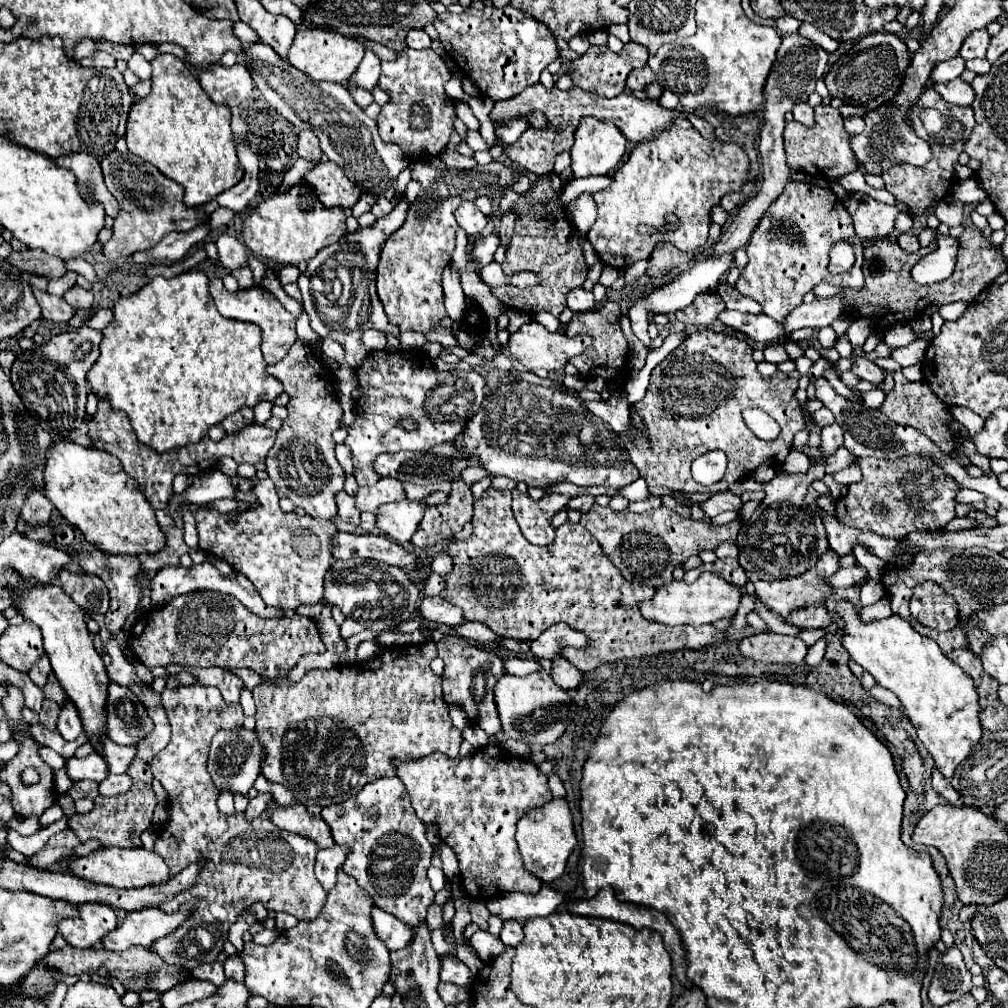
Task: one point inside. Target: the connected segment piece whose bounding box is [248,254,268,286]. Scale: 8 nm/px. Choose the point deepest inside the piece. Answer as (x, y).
(258, 267)

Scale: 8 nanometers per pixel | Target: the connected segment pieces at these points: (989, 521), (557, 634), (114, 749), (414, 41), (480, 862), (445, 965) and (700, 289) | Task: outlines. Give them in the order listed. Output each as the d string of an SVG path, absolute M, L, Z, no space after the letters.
M971 511L971 513L967 513L965 517L971 519L971 521L975 521L979 527L995 527L995 525L999 525L997 519L991 517L991 515L987 515L985 511Z
M555 623L547 631L543 631L535 641L531 641L531 647L537 659L553 659L565 647L587 649L589 639L581 631L571 629L567 623Z
M101 737L101 751L103 759L107 761L111 773L125 773L129 761L133 759L135 749L133 747L121 747L117 743L113 743L109 737Z
M411 29L407 33L407 47L411 49L427 49L431 45L431 37L423 29Z
M487 745L463 759L449 759L443 753L431 753L429 757L397 763L397 777L405 783L417 817L423 823L437 823L439 837L457 853L463 885L469 891L469 897L487 901L489 897L507 891L537 893L541 889L541 881L525 869L515 841L515 823L519 817L553 799L547 777L537 773L533 763L511 755L503 747Z
M441 955L441 971L439 971L441 981L451 981L455 985L465 985L469 987L473 981L473 975L465 963L461 963L453 955Z
M733 255L697 261L697 263L693 263L691 267L687 267L685 271L681 271L679 277L671 279L669 283L665 283L663 287L655 287L655 289L651 289L647 295L637 297L635 301L631 301L631 305L629 305L631 329L633 329L633 333L645 343L647 349L649 349L649 345L651 345L651 337L649 337L649 333L647 333L649 313L651 313L651 315L657 315L657 313L665 313L665 315L667 315L667 313L675 313L675 311L679 311L679 309L685 309L685 307L695 299L695 295L699 295L699 293L713 293L713 291L719 287L721 277L729 271L729 267L731 267L729 263L731 263L731 261L733 261Z

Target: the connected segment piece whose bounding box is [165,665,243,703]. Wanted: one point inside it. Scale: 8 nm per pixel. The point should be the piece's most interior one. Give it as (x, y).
(230, 685)

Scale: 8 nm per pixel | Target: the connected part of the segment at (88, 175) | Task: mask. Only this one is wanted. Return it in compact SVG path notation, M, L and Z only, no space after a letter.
M71 153L67 157L59 157L57 165L69 169L75 173L81 195L87 201L101 201L105 205L105 213L109 217L115 217L119 213L117 199L107 191L99 167L99 159L87 153Z

